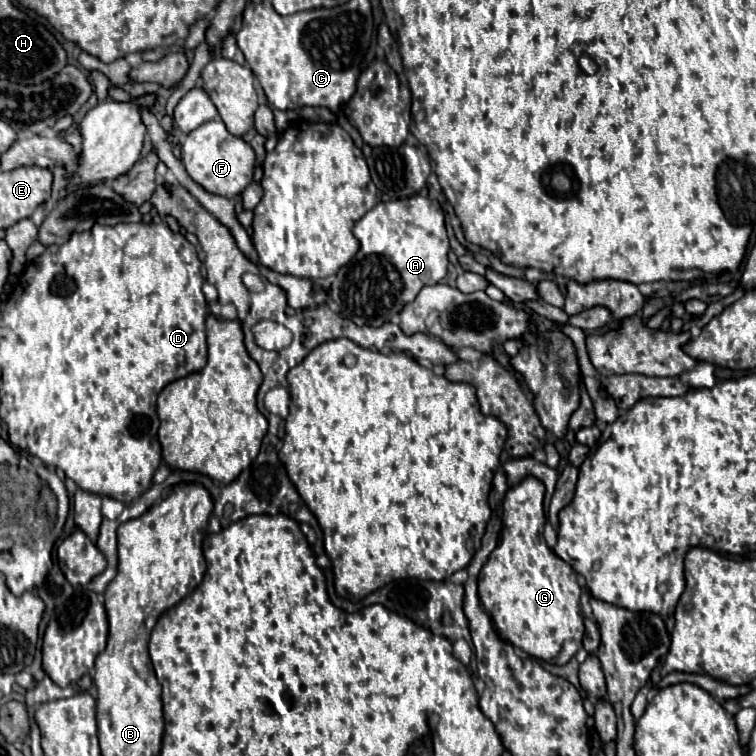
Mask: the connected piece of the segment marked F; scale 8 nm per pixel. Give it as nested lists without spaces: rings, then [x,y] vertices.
[[[210,120],[190,132],[182,142],[182,162],[190,178],[206,192],[224,198],[238,198],[252,182],[256,156],[252,146],[246,144],[242,138],[232,136],[222,120]]]

